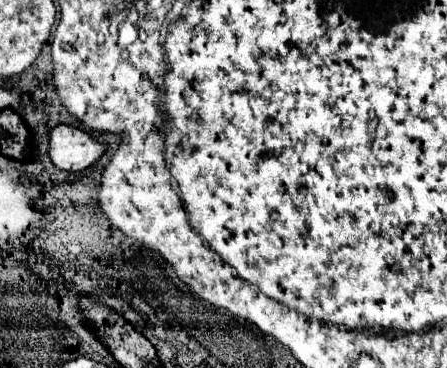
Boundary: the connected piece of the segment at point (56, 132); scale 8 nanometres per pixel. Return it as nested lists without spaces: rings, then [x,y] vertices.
[[[59,124],[49,130],[49,158],[59,170],[81,172],[97,162],[103,152],[105,146],[79,128]]]

